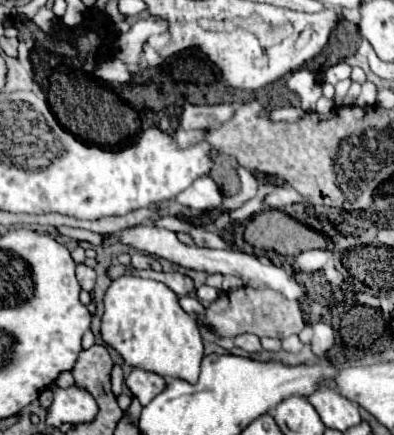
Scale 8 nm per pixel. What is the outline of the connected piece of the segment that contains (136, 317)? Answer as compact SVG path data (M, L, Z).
M120 276L112 280L104 294L100 336L104 344L114 348L132 368L154 372L166 380L182 378L190 384L198 380L204 356L198 322L180 308L178 296L162 282L138 276Z

